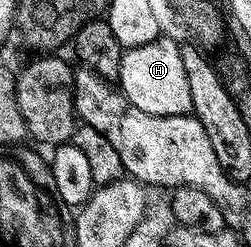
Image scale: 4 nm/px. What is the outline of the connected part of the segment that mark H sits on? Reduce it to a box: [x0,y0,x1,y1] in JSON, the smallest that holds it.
[119,34,193,116]

